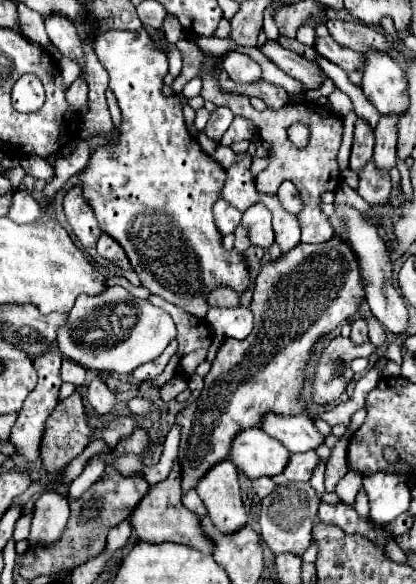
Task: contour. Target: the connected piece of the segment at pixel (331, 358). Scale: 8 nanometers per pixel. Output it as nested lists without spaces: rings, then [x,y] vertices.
[[[336,336],[334,340],[330,340],[316,368],[312,400],[322,406],[328,402],[334,402],[344,392],[344,388],[348,386],[348,382],[354,376],[350,362],[354,358],[370,356],[370,354],[372,354],[372,346],[356,346],[352,344],[350,338]]]

